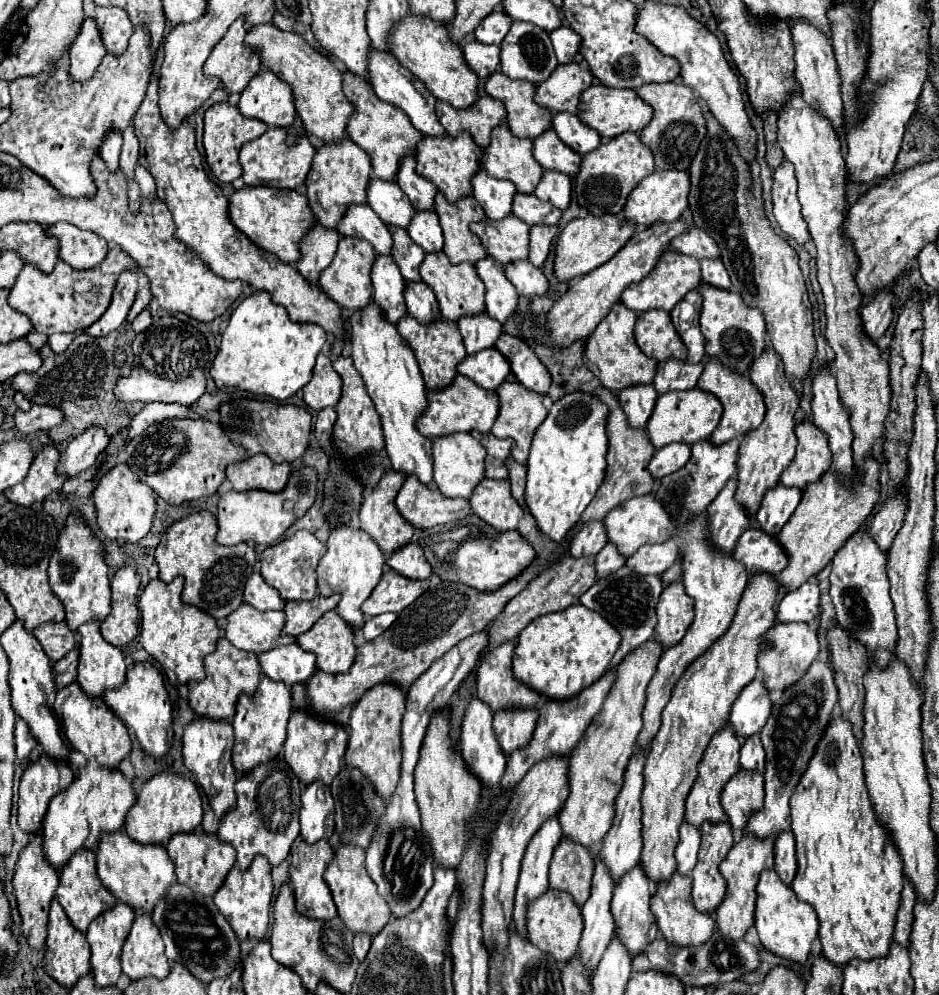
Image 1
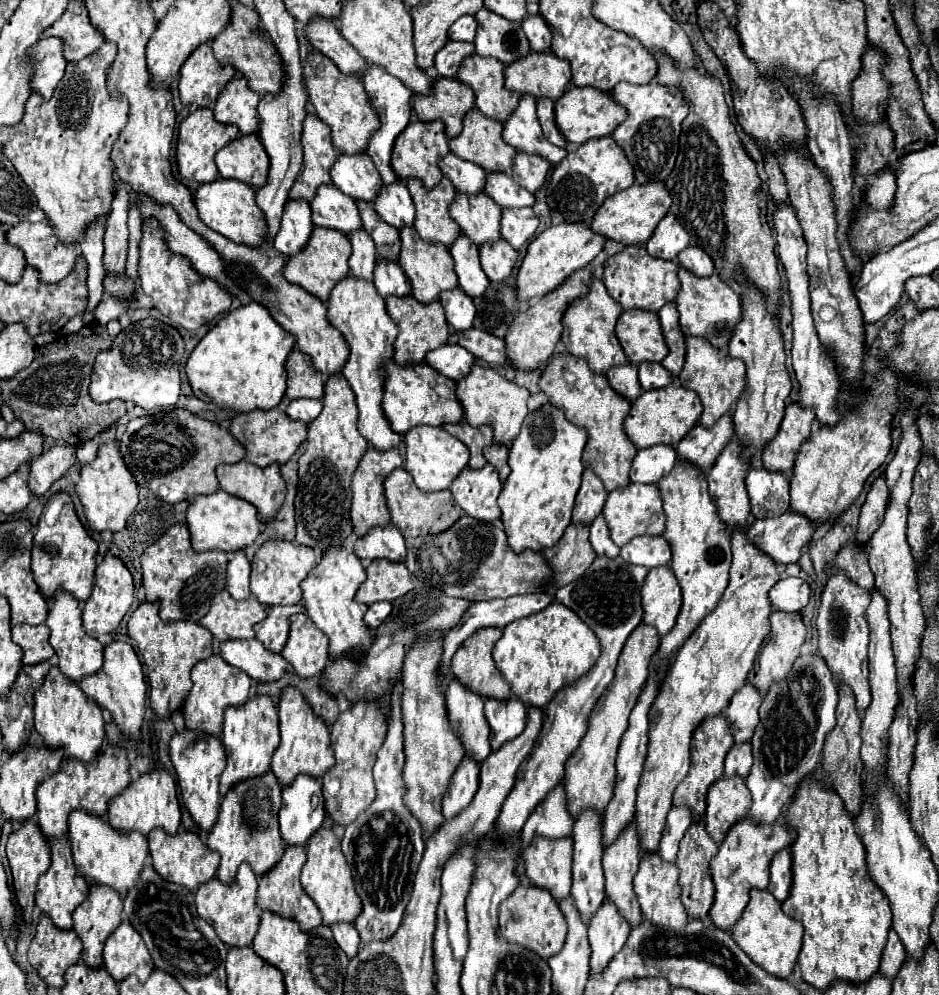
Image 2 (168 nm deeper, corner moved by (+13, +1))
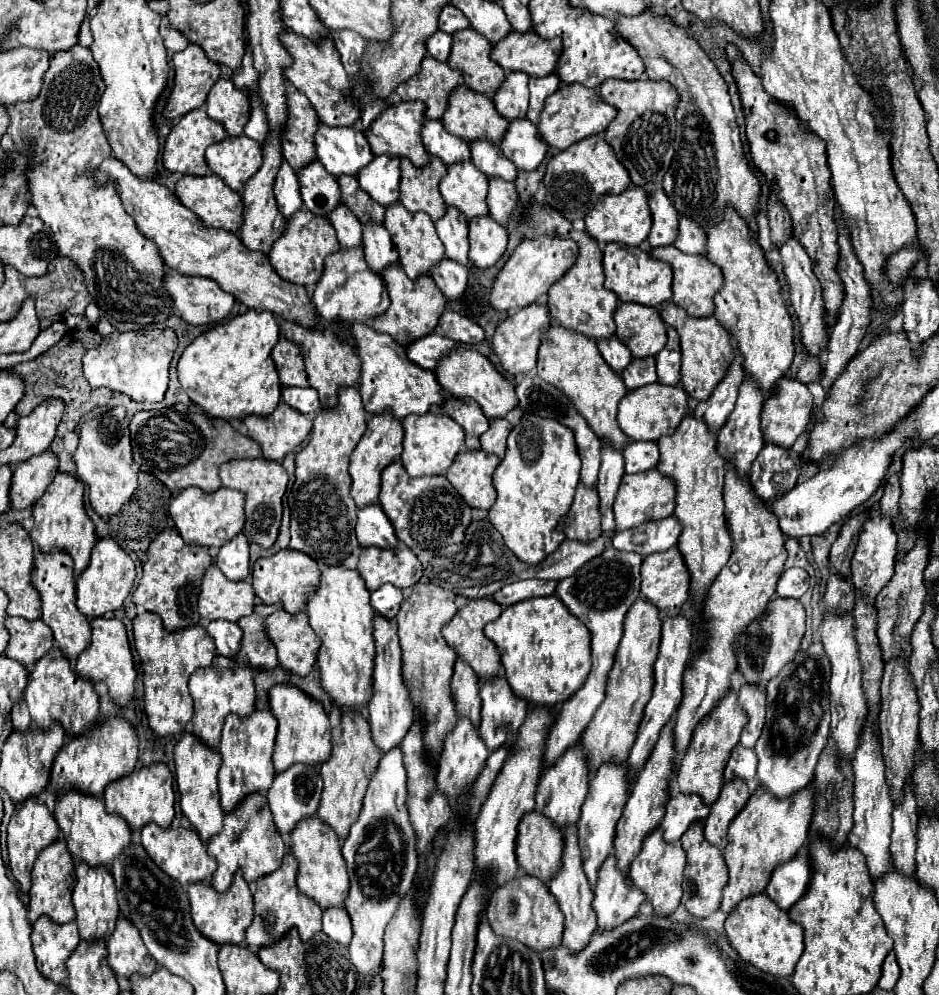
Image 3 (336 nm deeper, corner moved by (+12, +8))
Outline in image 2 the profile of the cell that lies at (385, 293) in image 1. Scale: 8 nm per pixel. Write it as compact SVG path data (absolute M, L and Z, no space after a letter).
M364 230L348 234L352 242L352 256L350 256L350 274L356 278L364 278L372 282L372 270L376 268L376 246L372 238Z

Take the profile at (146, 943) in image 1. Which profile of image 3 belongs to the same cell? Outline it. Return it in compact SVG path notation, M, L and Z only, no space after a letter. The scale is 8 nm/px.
M125 917L117 919L117 927L107 941L107 951L109 967L119 977L129 977L133 973L151 975L157 969L157 963L153 963L153 957L141 943L139 931Z

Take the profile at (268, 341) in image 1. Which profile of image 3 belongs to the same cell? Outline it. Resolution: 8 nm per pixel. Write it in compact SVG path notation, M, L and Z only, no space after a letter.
M247 311L239 317L233 317L229 321L223 321L215 327L211 327L209 331L201 333L195 341L191 341L187 345L187 349L183 351L179 363L177 363L177 377L179 383L183 387L183 391L189 395L189 399L199 405L207 419L215 421L215 419L245 419L247 415L269 415L279 399L281 399L281 383L279 383L279 375L275 371L275 363L271 361L271 349L275 347L275 343L279 341L279 327L275 323L275 317L269 311L257 313L257 311Z

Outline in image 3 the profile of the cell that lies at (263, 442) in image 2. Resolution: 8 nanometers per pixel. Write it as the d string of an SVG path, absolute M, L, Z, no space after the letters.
M279 403L271 415L249 415L243 419L247 433L261 445L263 457L281 461L311 433L313 421L287 403Z

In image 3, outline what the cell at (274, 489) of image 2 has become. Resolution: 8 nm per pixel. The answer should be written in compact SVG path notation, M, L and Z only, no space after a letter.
M249 459L249 461L229 461L221 465L221 483L223 487L237 489L245 493L245 527L243 531L249 533L249 539L263 549L269 549L279 535L281 525L281 499L287 489L287 471L277 461L267 459Z

